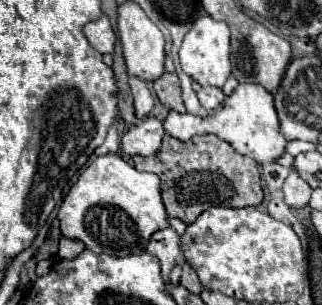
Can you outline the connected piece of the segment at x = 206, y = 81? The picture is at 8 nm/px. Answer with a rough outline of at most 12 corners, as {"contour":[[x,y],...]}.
{"contour":[[200,16],[180,46],[200,86],[230,76],[230,28]]}

